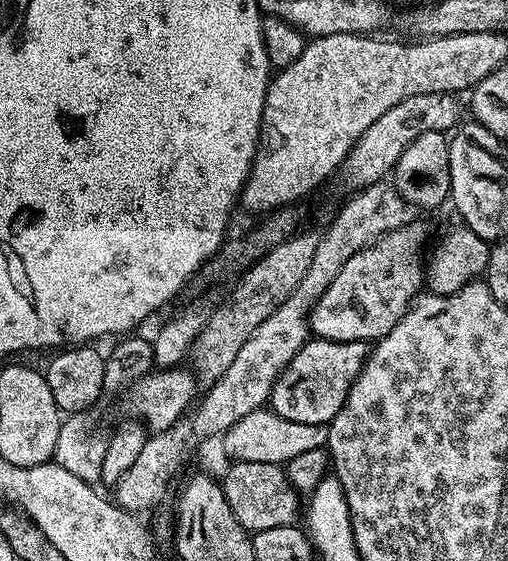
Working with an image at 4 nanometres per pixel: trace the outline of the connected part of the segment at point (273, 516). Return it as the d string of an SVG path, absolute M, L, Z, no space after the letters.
M234 461L230 466L220 483L227 504L231 506L231 512L235 512L235 520L239 520L243 529L256 532L267 528L292 526L298 521L303 502L302 499L301 502L297 499L299 491L289 482L286 471L280 465Z

